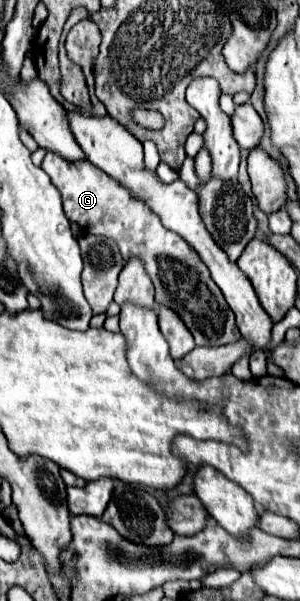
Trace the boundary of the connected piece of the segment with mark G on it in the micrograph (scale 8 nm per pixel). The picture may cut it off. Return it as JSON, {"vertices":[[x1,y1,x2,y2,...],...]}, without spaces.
{"vertices":[[47,152,41,168,61,192,63,210,71,222,77,222,85,234,115,240,123,262,139,258,145,264,145,270,155,286,155,300,167,308,173,308,181,316,195,338,195,346,223,346,241,338,235,326,235,316,221,290,211,280,205,262,179,234,161,224,161,218,149,208,149,204,143,204,143,200,131,196,121,182,105,176,105,172,87,160,69,164,61,156]]}

